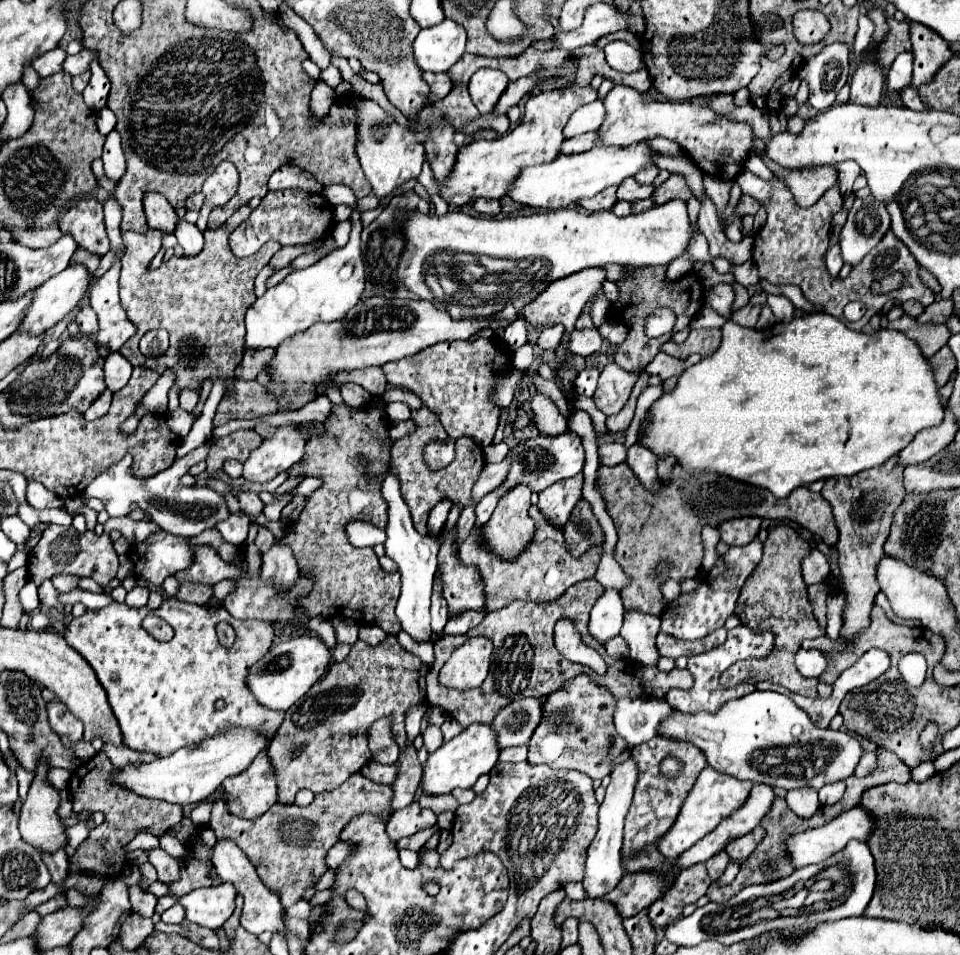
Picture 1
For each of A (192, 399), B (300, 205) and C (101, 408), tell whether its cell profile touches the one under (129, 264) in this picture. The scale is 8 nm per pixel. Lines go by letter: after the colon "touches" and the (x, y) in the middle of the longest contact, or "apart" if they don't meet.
A: touches (189, 390)
B: touches (250, 254)
C: apart

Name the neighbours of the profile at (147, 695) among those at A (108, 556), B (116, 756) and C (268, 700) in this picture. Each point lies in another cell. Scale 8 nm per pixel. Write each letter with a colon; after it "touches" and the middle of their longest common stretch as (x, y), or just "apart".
A: apart
B: touches (140, 752)
C: touches (251, 691)

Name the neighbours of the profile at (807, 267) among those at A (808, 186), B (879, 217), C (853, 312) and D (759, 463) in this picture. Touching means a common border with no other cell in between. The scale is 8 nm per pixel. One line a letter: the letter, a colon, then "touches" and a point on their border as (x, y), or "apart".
A: touches (793, 195)
B: touches (874, 246)
C: touches (861, 317)
D: touches (833, 315)

